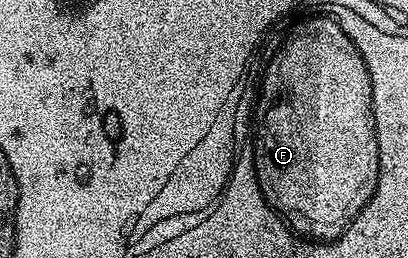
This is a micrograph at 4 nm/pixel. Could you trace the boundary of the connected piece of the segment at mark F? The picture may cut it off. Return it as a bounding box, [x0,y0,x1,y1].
[251,17,379,241]

